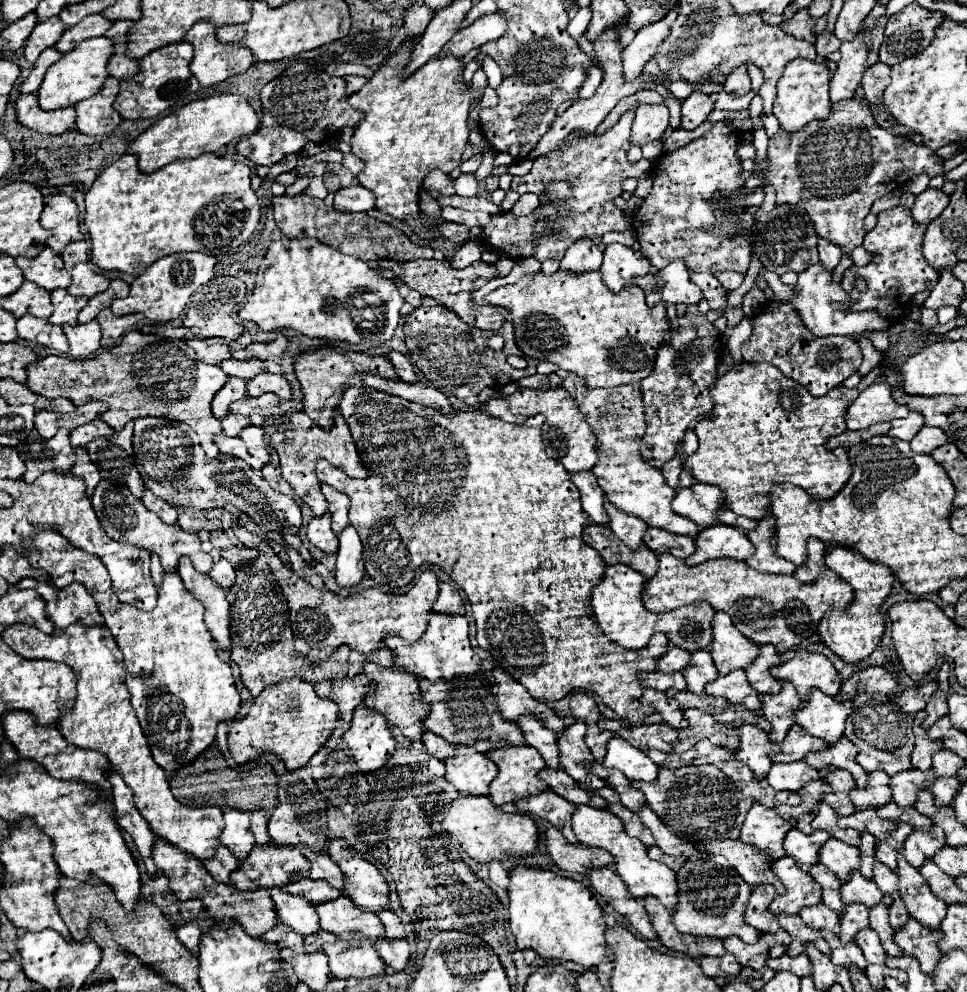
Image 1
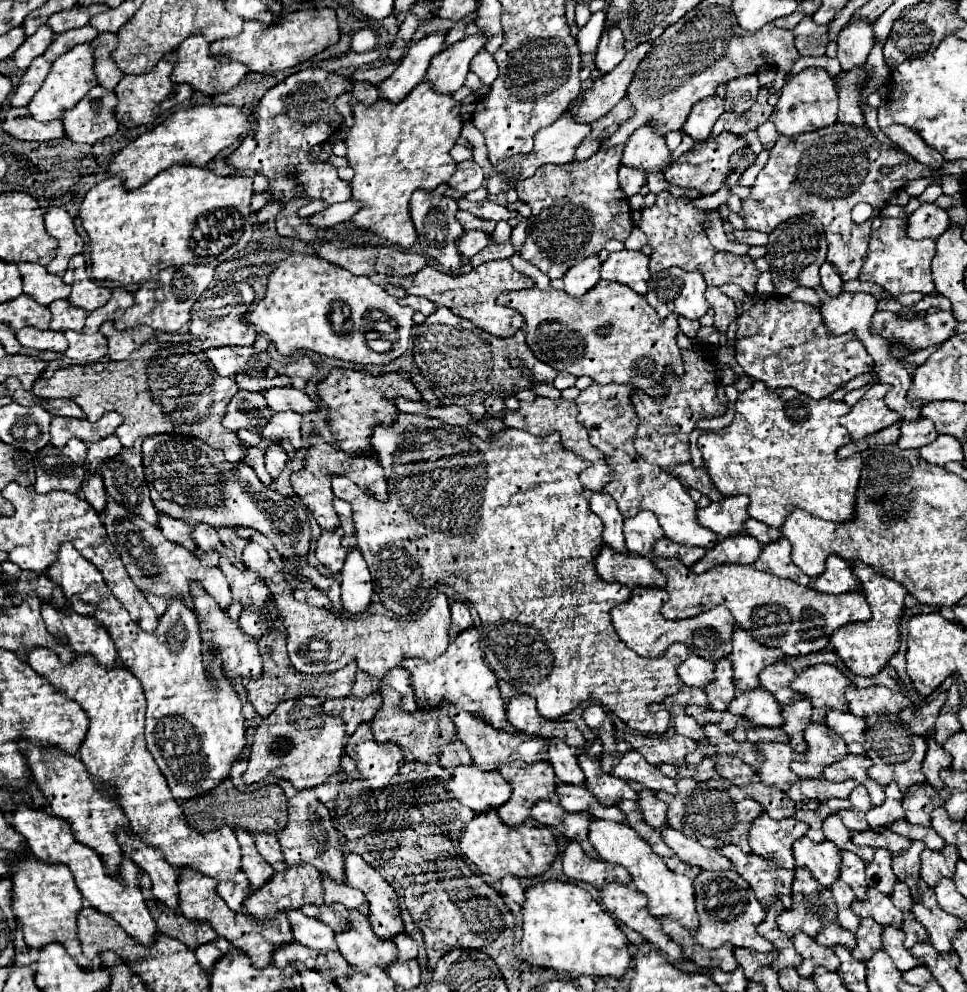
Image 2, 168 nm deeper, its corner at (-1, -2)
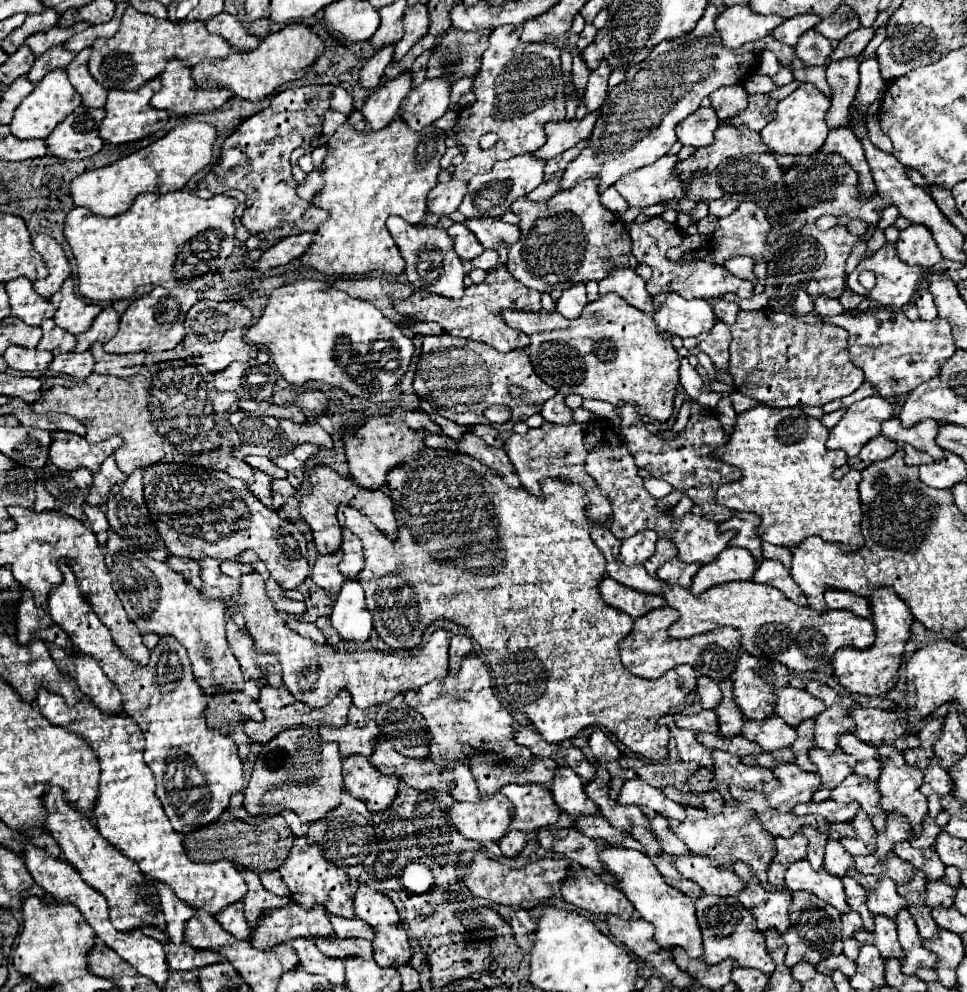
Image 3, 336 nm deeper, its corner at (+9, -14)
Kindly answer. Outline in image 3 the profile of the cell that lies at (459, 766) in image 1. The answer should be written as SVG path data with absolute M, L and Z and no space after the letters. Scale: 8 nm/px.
M500 792L480 798L478 802L454 802L448 808L448 816L458 832L480 844L498 840L508 830L508 822L514 814L514 806Z

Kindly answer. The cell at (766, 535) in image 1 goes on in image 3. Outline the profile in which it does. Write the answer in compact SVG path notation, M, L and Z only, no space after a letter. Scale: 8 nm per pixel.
M764 560L764 562L760 562L760 566L754 572L752 580L760 582L760 584L770 584L770 586L782 590L790 600L796 600L798 596L802 596L800 588L792 580L788 568L782 562L776 562L776 560Z

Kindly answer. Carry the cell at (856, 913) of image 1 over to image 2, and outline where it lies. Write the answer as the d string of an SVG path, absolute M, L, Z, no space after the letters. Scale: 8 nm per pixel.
M872 918L862 920L862 924L856 932L856 938L858 938L858 946L856 946L856 950L852 950L852 956L856 960L868 962L868 958L876 950L882 950L882 928Z

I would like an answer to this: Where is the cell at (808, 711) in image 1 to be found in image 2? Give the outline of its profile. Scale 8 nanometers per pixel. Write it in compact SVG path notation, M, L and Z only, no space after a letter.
M830 710L828 718L826 718L828 728L832 728L836 734L840 734L846 744L856 746L860 752L864 754L864 730L866 730L866 720L864 718L856 718L850 712L840 712L840 710Z

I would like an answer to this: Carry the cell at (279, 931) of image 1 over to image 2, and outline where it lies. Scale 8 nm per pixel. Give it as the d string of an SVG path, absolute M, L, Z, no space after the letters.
M292 942L292 944L286 944L274 952L274 966L286 968L294 962L302 962L310 970L316 970L316 958L318 958L316 950L310 950L308 946L300 946L298 942Z

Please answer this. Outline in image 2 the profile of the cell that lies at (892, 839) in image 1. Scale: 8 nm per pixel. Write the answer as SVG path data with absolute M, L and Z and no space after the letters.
M912 842L912 846L906 852L894 856L892 870L898 876L898 880L908 880L908 878L918 880L920 878L920 854L922 854L922 850L924 850L924 842Z

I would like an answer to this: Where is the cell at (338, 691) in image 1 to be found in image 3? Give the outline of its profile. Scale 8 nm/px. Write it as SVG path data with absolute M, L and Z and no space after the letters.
M368 720L366 726L362 726L362 728L354 726L354 724L346 724L342 728L320 726L318 732L320 732L320 738L324 742L338 742L340 756L350 756L350 754L370 756L372 744L380 736L380 730L378 730L374 720Z

